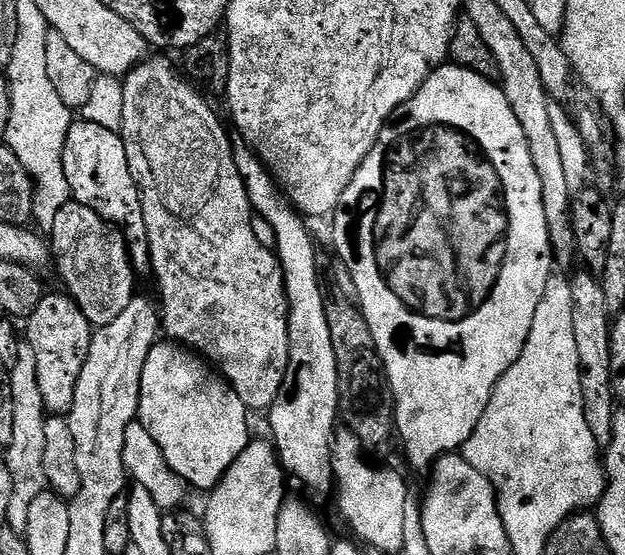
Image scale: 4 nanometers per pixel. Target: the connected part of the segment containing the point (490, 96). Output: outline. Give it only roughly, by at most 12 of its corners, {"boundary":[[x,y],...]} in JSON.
{"boundary":[[455,63],[330,224],[431,470],[554,276],[497,82]]}

